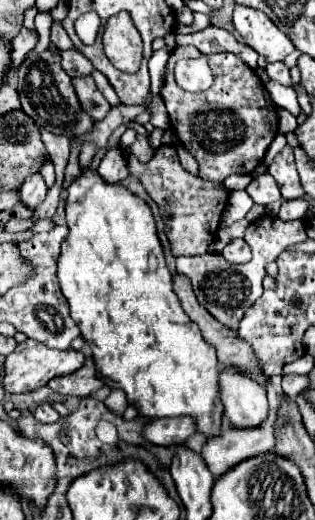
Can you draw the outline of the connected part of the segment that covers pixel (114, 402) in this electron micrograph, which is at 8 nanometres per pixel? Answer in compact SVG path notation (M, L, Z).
M112 389L104 403L112 412L119 415L122 415L128 406L126 395L120 389Z

